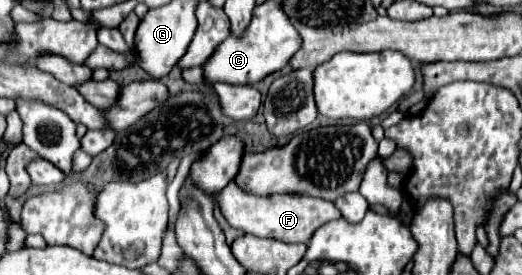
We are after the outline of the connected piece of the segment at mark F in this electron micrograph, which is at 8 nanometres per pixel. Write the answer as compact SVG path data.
M233 181L215 197L229 225L243 229L245 233L257 237L271 237L283 243L309 243L313 231L323 223L341 217L335 203L311 197L311 195L271 195L271 197L255 197L243 189L239 189Z

